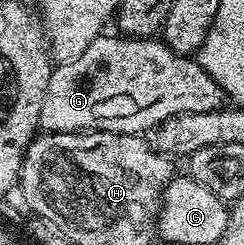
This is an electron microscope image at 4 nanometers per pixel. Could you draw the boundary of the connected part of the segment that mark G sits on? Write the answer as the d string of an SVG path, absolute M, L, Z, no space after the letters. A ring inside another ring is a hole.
M99 36L84 48L76 60L55 65L50 72L48 92L40 108L39 127L52 134L73 130L103 130L113 134L137 134L153 131L174 115L208 112L225 107L227 96L201 63L176 53L165 41L153 37L131 38Z

